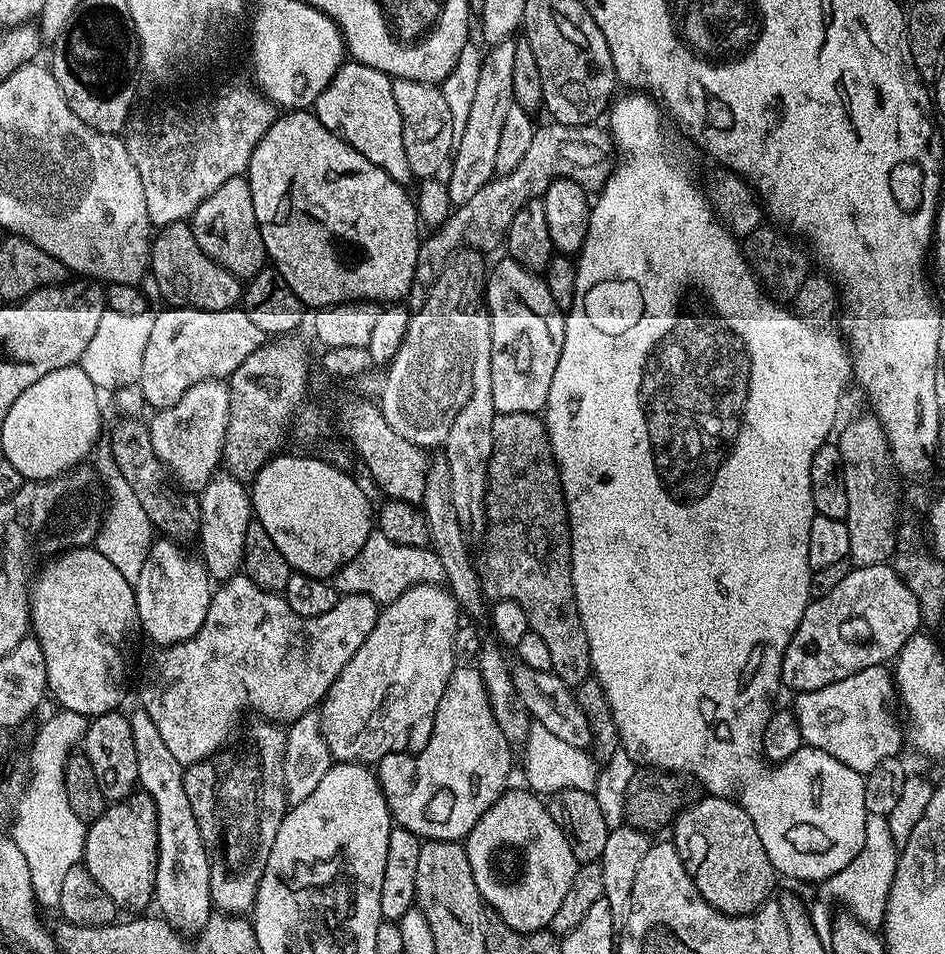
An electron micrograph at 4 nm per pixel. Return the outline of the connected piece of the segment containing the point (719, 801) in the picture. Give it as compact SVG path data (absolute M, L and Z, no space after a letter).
M705 795L704 800L689 803L674 821L675 839L684 840L684 869L690 874L698 894L710 906L728 916L748 916L769 903L778 873L762 846L750 814L735 800Z

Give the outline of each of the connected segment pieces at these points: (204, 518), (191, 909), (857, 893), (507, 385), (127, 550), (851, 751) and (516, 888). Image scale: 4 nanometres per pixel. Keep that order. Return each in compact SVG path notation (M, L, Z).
M217 474L205 486L203 492L199 493L198 499L200 501L200 535L198 537L200 552L198 551L198 556L204 561L204 567L207 568L209 577L213 581L223 582L241 571L246 546L246 526L250 526L250 522L254 518L252 497L245 481L236 480L227 474Z
M143 710L131 713L134 754L138 760L138 784L143 795L151 798L156 807L156 829L158 846L156 847L156 891L154 908L167 924L171 924L177 933L195 934L206 926L208 917L213 915L214 905L210 894L209 849L202 842L202 834L194 822L194 812L190 810L184 785L185 765L170 754L158 726L150 714Z
M868 816L866 818L866 842L862 850L854 854L854 862L830 879L823 881L822 888L832 900L837 900L858 922L873 930L879 929L884 922L884 910L888 901L890 886L894 882L896 861L898 859L898 840L892 837L892 828L887 816Z
M503 258L491 265L486 276L486 311L492 327L492 357L490 358L490 394L494 394L494 406L501 412L539 413L550 394L550 382L554 382L554 370L558 370L558 358L562 354L565 313L550 298L546 282L537 273L524 268L518 261Z
M104 454L98 463L98 471L106 485L107 508L104 521L100 523L100 532L96 535L94 547L114 562L118 570L122 570L122 578L135 582L142 570L142 562L146 562L146 554L152 549L154 543L154 529L150 518L146 518L146 510L142 510L142 502L130 490L130 482L122 478L114 458L110 454Z
M885 665L866 666L866 670L858 670L858 674L850 674L850 678L842 678L842 682L830 682L830 686L822 686L822 690L799 693L795 699L794 715L798 722L801 741L809 748L826 750L830 758L838 758L838 762L846 762L850 770L866 774L874 770L878 762L891 756L899 757L900 747L905 747L905 729L901 721L899 724L895 714L888 709L888 703L894 700L894 676Z
M515 787L511 790L505 790L502 795L484 811L482 818L478 818L478 822L468 831L468 835L463 841L464 853L468 855L470 870L474 874L474 886L478 886L478 894L485 905L489 908L493 908L502 918L502 922L506 922L506 926L510 926L519 932L539 932L547 929L549 925L551 925L554 913L558 910L558 906L562 906L562 898L566 898L566 890L570 890L570 882L574 882L574 874L576 873L578 865L574 858L574 850L570 850L570 842L566 842L566 838L562 834L562 830L554 822L554 818L550 818L547 803L545 803L537 793L531 790L525 790L523 787L521 787L522 789L514 788Z

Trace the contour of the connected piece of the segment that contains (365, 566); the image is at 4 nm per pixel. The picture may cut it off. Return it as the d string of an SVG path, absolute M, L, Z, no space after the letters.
M379 530L373 531L366 538L362 550L350 558L334 577L334 584L344 594L366 594L374 598L377 605L383 606L394 602L407 588L419 584L445 583L446 577L442 570L442 561L431 547L415 548L405 544L390 542Z

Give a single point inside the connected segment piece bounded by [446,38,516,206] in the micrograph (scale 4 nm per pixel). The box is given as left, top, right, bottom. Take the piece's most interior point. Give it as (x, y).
(472, 162)

